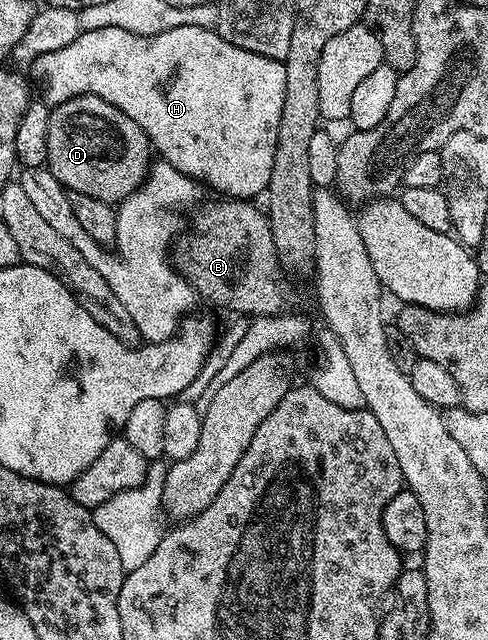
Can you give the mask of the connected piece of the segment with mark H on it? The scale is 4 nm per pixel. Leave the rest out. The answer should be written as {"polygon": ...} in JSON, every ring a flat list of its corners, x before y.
{"polygon":[[182,25,178,29,166,29,157,35,139,35,130,33,126,29,94,29,93,31,81,31,80,36,66,49,58,49,54,53,42,53,30,64,30,83,38,94,39,102,48,106,49,109,62,105,68,99,79,95,97,95,102,97,110,105,114,105,130,121,134,121,146,133,149,144,154,148,155,154,163,162,174,165,178,173,186,173,189,177,205,188,213,187,230,199,255,200,255,195,263,196,268,189,270,181,270,169,274,169,274,149,278,145,278,121,282,121,282,101,286,101,286,73,279,62,266,61,260,55,249,54,246,49,232,47,229,41,217,36,212,29,193,29,190,25]]}

